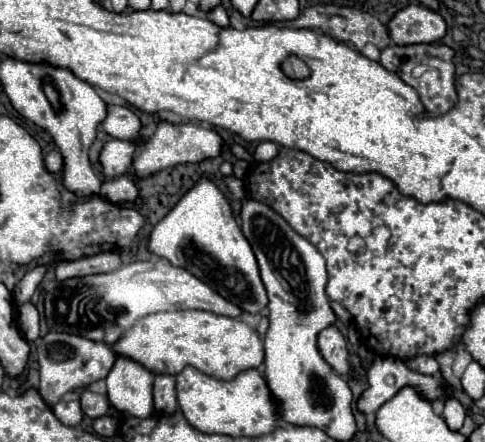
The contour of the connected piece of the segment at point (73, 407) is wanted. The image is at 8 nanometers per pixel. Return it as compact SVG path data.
M77 400L73 402L57 402L53 406L53 412L55 416L59 416L59 420L63 420L63 424L67 426L77 426L81 422L81 406Z

